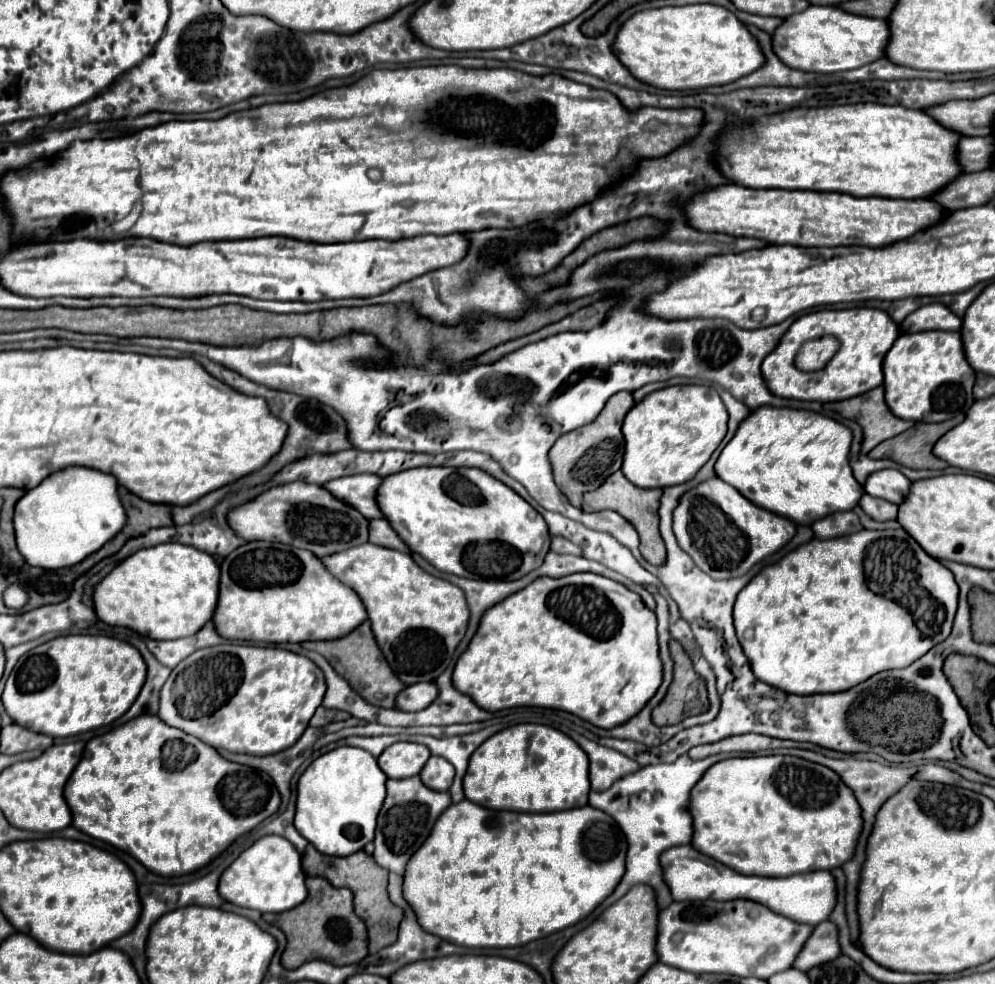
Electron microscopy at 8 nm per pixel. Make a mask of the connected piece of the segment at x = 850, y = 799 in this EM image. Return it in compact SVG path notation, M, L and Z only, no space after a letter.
M790 755L724 759L706 771L692 789L690 799L694 849L744 875L786 877L806 871L831 871L854 857L862 833L862 809L854 791L838 777L838 773Z

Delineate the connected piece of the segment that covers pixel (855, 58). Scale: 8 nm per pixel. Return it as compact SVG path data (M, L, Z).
M810 5L806 11L786 17L774 33L774 53L780 57L782 63L792 69L816 73L852 71L878 61L886 55L886 47L890 41L888 21L846 13L840 7L826 5Z

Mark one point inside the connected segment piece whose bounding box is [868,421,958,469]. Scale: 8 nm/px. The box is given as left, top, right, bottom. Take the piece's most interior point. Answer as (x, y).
(914, 448)

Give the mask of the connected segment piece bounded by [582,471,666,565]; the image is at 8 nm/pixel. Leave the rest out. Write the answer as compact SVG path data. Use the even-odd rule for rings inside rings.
M618 471L618 473L614 473L614 477L608 477L604 481L604 485L600 485L596 491L590 491L590 493L584 495L582 511L584 513L592 513L592 511L610 509L610 511L620 513L638 531L642 557L648 563L652 563L652 565L662 565L666 561L666 549L664 549L664 541L662 541L662 537L658 533L658 507L660 507L660 497L662 497L662 489L638 489L636 485L632 485L622 475L622 471Z

